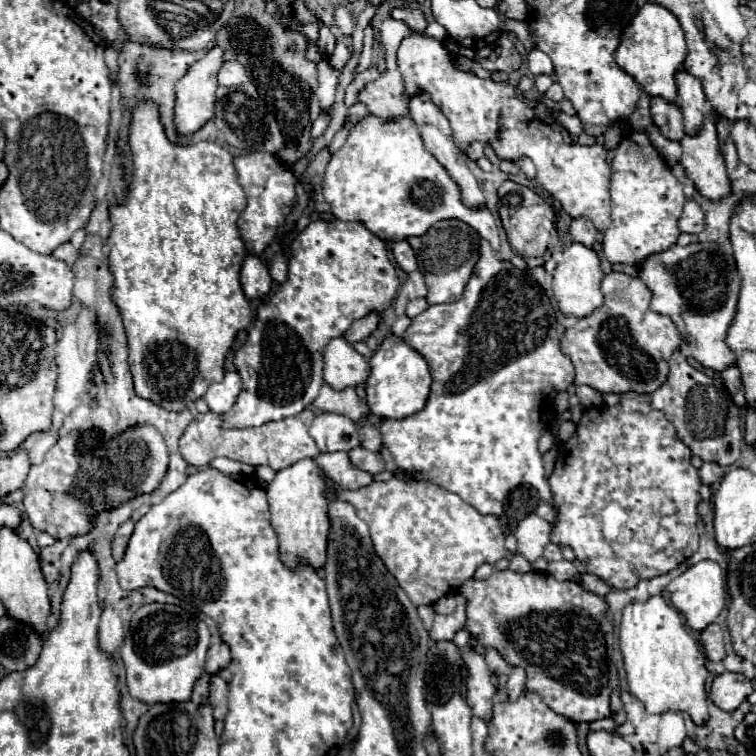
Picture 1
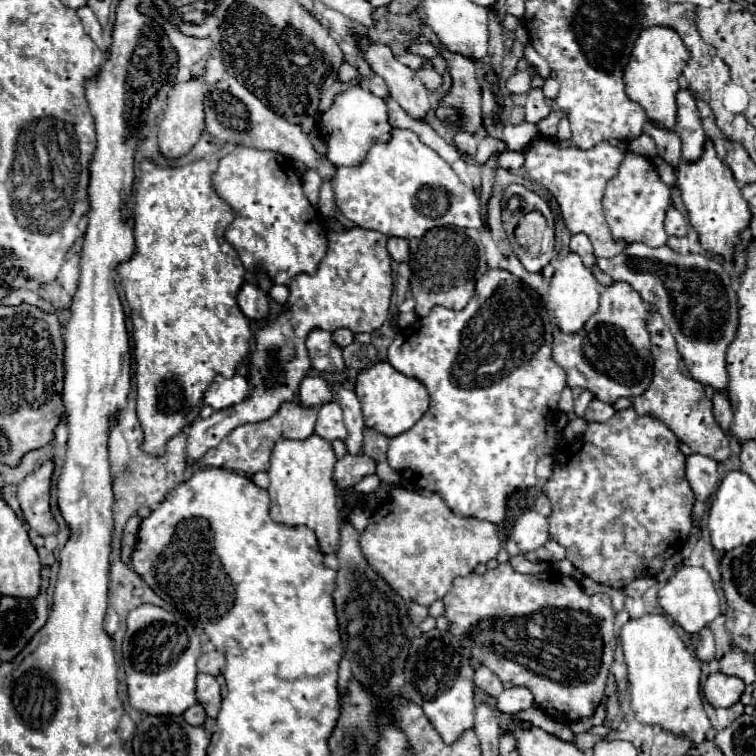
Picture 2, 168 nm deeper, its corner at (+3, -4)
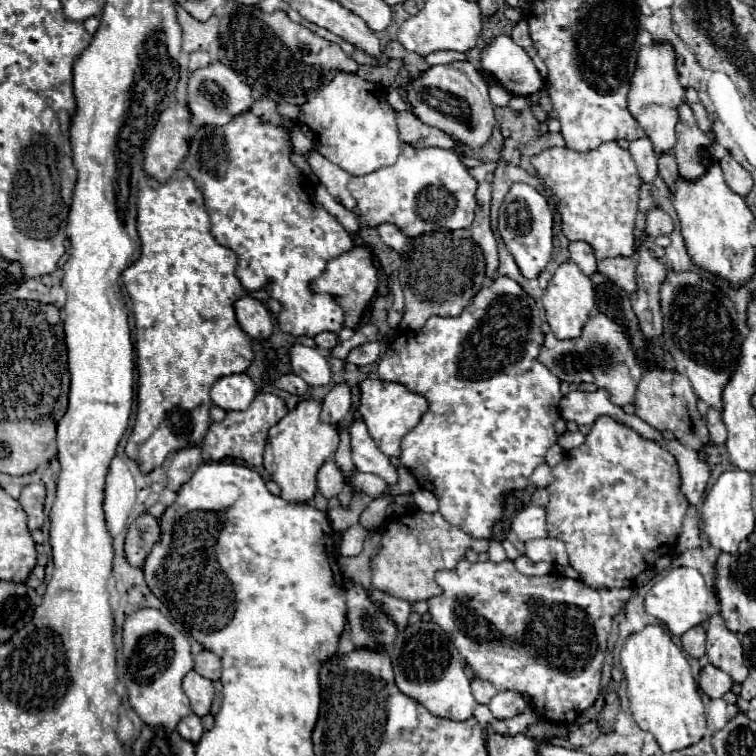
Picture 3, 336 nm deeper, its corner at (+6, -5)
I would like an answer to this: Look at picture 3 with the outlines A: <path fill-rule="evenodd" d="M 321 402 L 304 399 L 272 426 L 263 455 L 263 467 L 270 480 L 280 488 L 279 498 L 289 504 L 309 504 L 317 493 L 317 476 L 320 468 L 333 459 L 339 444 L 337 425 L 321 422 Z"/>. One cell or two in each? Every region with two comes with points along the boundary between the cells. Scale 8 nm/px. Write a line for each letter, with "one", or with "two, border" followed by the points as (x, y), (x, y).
A: one

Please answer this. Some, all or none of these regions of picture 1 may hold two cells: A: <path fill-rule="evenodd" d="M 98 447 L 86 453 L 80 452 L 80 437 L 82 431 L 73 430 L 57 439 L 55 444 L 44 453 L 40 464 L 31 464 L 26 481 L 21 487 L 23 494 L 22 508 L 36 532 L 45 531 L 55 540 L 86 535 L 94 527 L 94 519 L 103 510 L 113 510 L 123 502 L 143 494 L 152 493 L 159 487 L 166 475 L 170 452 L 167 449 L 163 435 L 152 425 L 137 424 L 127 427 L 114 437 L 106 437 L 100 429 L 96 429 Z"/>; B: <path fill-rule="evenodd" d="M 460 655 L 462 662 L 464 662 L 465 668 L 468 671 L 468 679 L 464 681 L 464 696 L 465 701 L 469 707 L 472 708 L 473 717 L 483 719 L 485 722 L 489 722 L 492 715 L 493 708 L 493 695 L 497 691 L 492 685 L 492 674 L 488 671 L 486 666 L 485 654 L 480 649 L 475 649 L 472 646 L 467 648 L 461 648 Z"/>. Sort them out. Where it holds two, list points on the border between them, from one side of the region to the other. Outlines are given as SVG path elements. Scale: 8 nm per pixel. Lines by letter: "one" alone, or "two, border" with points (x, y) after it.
A: one
B: one

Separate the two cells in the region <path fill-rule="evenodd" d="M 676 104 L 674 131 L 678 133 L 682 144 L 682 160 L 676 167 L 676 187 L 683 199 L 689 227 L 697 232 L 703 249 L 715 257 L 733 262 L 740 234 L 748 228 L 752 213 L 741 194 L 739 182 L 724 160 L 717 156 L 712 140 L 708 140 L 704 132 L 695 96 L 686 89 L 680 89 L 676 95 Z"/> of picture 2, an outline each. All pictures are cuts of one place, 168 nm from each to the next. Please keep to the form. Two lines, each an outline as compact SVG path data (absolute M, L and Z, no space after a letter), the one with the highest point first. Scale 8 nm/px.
M680 89L676 95L676 104L674 131L681 139L682 161L695 162L703 154L705 142L708 140L702 127L696 98L690 91Z
M712 140L705 142L699 160L695 162L681 160L676 169L676 187L683 199L689 227L697 232L701 247L715 257L733 262L736 245L740 242L740 234L748 228L752 216L733 172L724 160L717 156Z

